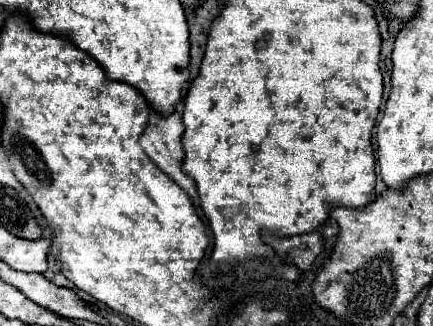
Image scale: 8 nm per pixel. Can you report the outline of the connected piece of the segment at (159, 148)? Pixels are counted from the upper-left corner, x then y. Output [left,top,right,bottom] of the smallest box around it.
[140,111,198,205]

